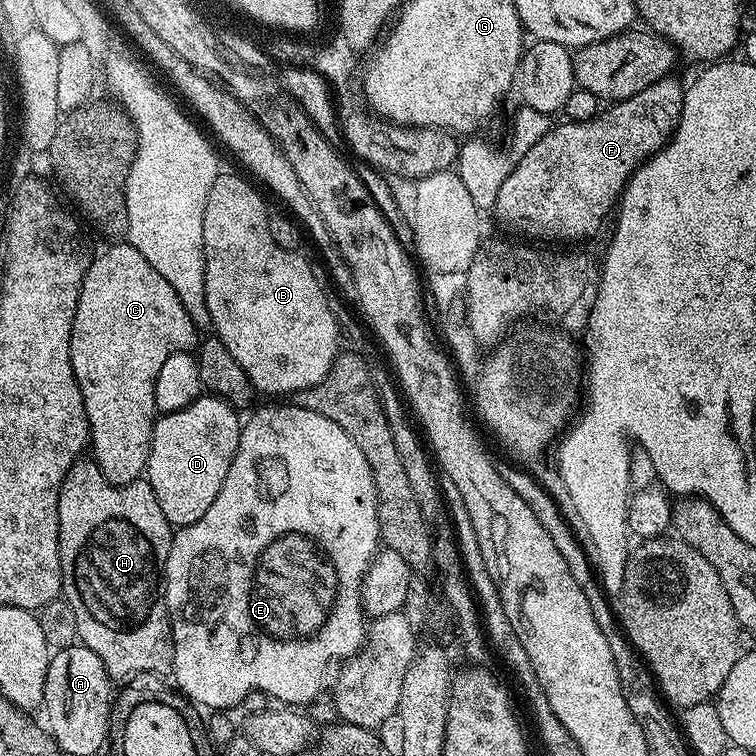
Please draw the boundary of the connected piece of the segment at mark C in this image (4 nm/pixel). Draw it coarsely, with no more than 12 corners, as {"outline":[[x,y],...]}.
{"outline":[[123,242],[86,270],[70,362],[91,459],[145,475],[158,372],[198,329]]}

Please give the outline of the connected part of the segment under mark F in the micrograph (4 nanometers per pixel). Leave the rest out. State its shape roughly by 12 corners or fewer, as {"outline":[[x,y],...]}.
{"outline":[[659,80],[521,154],[491,211],[517,237],[601,231],[676,133]]}

